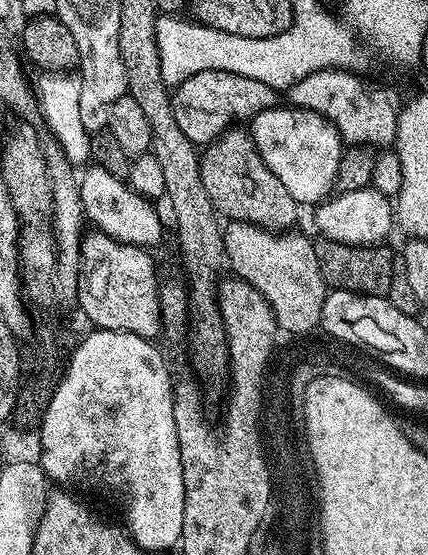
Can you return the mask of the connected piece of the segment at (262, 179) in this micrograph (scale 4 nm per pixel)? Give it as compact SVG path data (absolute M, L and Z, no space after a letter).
M249 129L225 130L200 154L200 180L204 180L204 192L208 192L211 204L223 219L232 222L251 222L265 230L290 232L298 222L300 204L280 184L276 172L264 164L259 156Z

